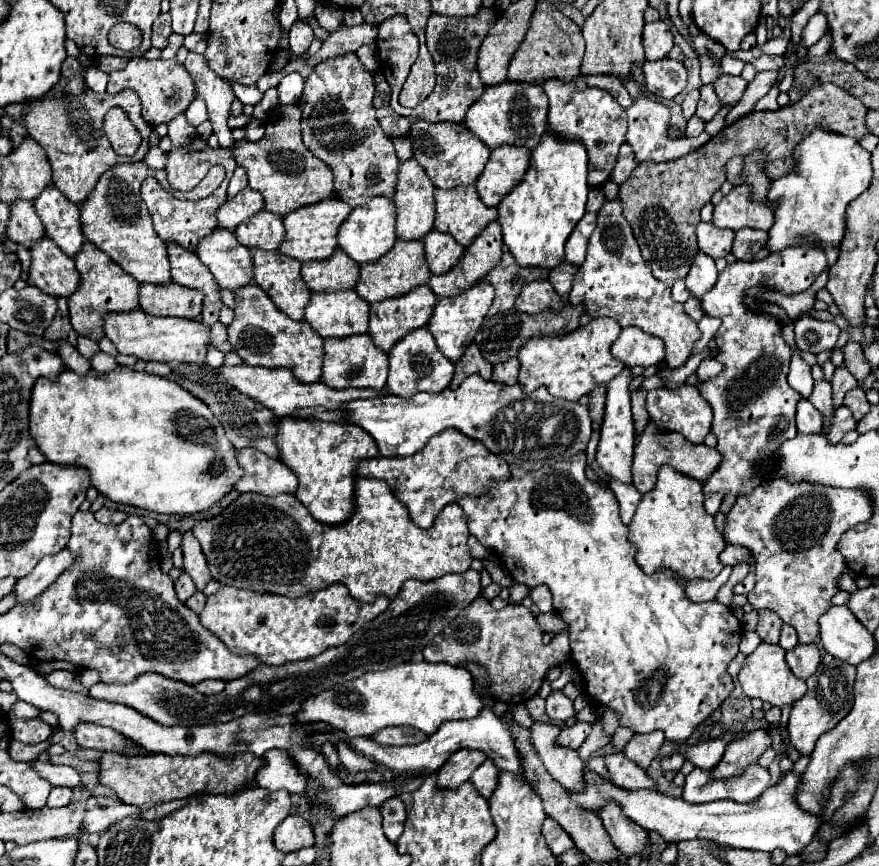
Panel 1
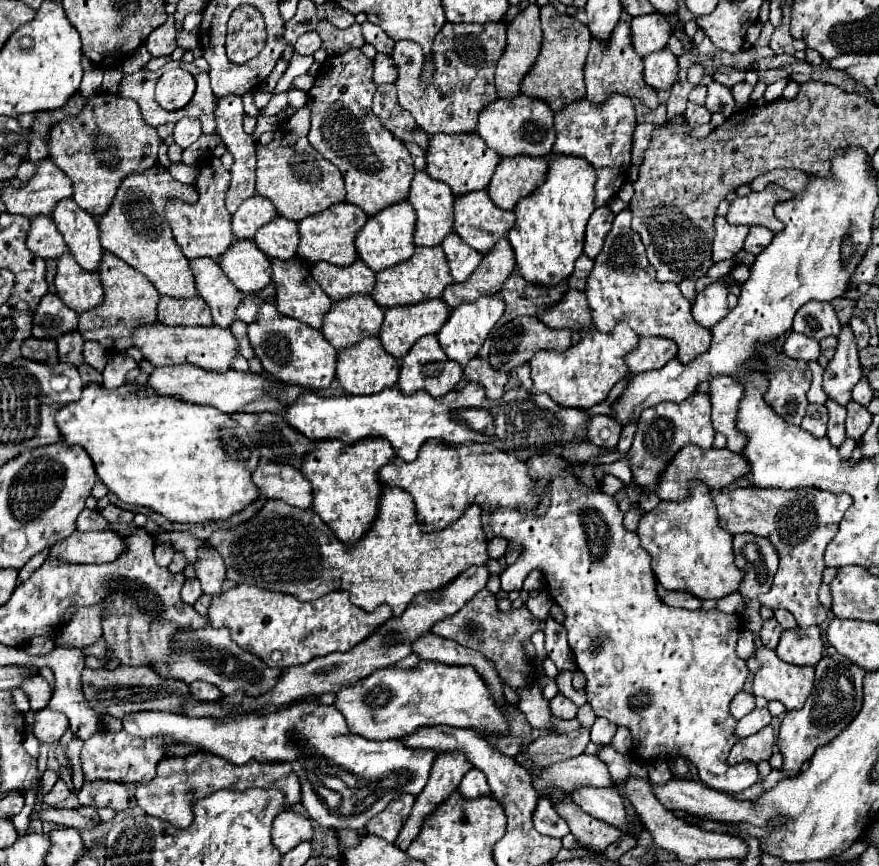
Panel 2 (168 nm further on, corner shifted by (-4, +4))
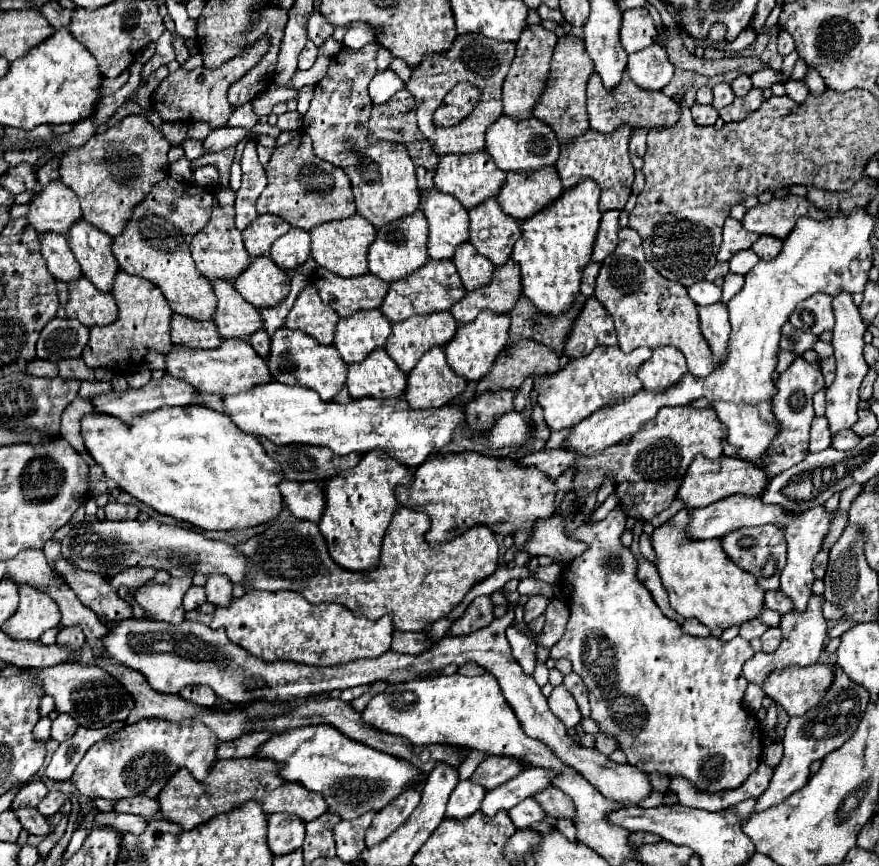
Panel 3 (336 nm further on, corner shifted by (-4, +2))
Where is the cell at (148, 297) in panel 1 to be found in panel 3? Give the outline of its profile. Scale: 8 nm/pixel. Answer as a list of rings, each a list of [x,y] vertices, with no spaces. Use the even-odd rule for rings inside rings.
[[[175,313],[171,319],[171,341],[191,345],[195,349],[211,349],[221,343],[221,335],[213,321],[195,321]]]

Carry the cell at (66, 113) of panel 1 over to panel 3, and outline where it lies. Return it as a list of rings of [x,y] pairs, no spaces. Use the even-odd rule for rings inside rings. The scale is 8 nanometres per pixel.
[[[127,115],[105,133],[95,133],[85,145],[67,149],[61,159],[59,175],[61,181],[77,193],[83,219],[115,237],[125,227],[131,207],[137,205],[157,181],[167,177],[169,149],[171,145],[145,115]]]

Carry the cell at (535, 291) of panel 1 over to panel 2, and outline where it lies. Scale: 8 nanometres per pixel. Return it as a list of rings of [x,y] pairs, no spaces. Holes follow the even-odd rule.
[[[571,289],[559,305],[555,305],[553,309],[547,309],[539,315],[539,319],[553,329],[569,329],[569,331],[589,331],[593,329],[593,321],[591,321],[591,311],[585,299],[583,291]]]

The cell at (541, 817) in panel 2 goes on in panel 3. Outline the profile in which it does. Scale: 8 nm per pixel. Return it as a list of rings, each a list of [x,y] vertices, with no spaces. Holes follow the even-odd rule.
[[[531,797],[521,801],[509,811],[509,817],[517,829],[527,829],[533,823],[543,823],[547,819],[547,813],[541,809],[541,805]]]

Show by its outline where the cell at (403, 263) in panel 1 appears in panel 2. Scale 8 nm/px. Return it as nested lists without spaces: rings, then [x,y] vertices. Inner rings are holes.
[[[417,247],[415,255],[407,263],[399,263],[397,267],[389,267],[381,273],[377,273],[377,283],[371,293],[371,297],[381,307],[405,307],[415,305],[427,299],[437,299],[443,295],[443,289],[453,283],[453,277],[449,275],[449,267],[445,263],[445,253],[441,247]]]

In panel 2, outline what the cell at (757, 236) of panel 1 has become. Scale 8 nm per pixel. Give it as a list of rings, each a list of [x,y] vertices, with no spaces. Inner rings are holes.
[[[755,225],[755,227],[751,227],[751,231],[749,231],[747,239],[745,239],[745,247],[743,249],[753,253],[753,255],[759,255],[771,243],[771,239],[773,239],[773,231]]]

